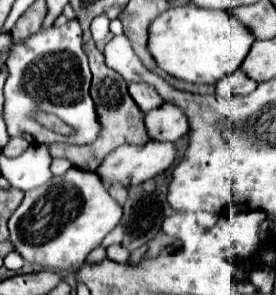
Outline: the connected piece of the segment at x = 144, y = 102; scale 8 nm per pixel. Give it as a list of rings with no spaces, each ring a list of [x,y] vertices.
[[[130,83],[128,89],[130,89],[132,99],[136,101],[136,105],[138,105],[144,113],[148,113],[148,111],[152,111],[152,109],[156,109],[156,107],[160,107],[160,105],[164,103],[164,99],[162,99],[162,97],[156,93],[156,89],[152,89],[152,85],[148,85],[148,83]]]

